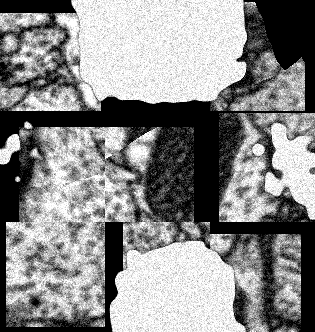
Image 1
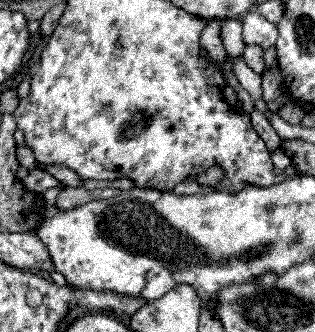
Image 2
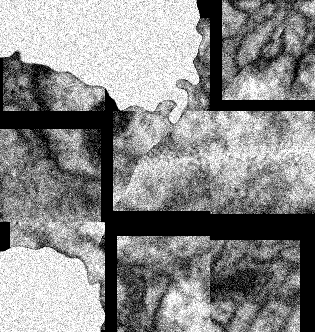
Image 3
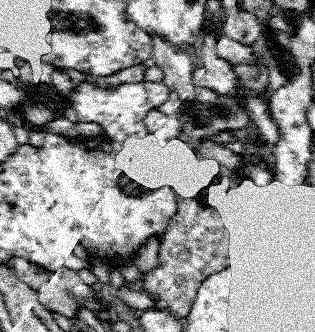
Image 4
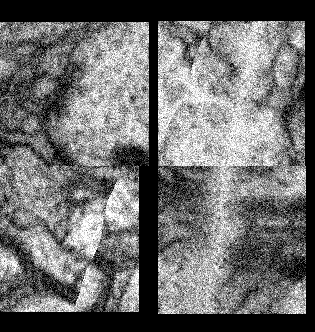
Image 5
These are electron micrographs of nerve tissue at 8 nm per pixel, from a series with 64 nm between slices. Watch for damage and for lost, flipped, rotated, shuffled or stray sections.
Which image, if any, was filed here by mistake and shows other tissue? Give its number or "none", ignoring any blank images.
none

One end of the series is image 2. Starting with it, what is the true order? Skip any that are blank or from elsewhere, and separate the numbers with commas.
2, 1, 5, 3, 4

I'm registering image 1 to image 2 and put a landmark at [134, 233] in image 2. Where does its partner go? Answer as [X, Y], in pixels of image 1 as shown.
[176, 195]

